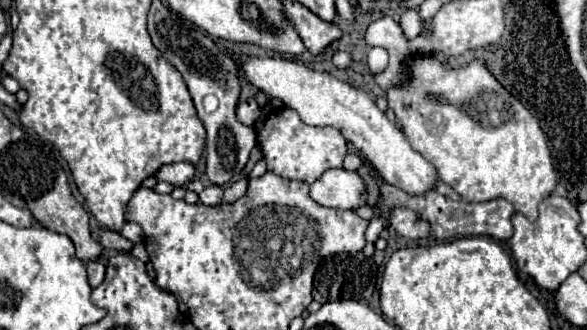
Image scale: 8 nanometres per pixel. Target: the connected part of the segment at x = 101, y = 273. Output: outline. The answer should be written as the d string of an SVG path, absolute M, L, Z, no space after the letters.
M101 260L87 262L87 274L89 274L91 288L97 288L103 282L103 278L105 278L105 264Z

